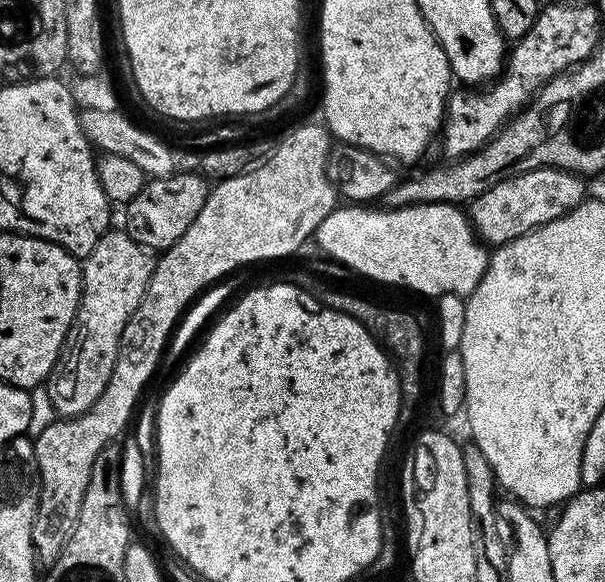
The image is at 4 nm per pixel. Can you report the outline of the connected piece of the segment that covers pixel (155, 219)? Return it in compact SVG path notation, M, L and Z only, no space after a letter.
M173 172L161 178L149 177L144 183L142 192L134 196L134 200L126 203L128 210L124 214L126 229L134 241L152 252L163 252L178 241L194 224L194 216L202 212L202 204L206 204L210 189L209 179L199 172L179 174Z

